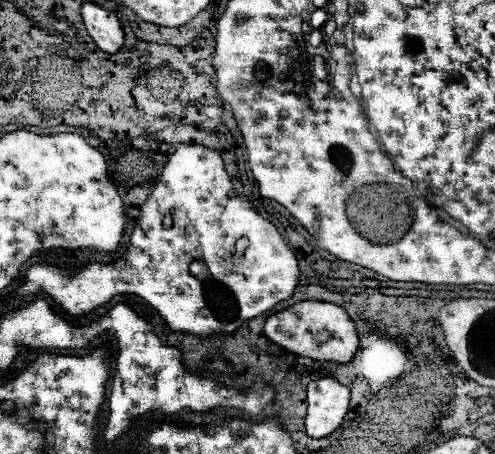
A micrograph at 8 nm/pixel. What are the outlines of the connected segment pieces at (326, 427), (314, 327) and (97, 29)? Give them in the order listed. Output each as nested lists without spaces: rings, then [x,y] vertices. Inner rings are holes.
[[[320,378],[308,384],[306,434],[310,438],[330,436],[348,412],[350,390],[334,378]]]
[[[304,300],[298,302],[282,312],[270,314],[264,326],[266,336],[282,346],[284,350],[296,354],[296,356],[306,356],[312,360],[320,362],[336,362],[336,364],[348,364],[358,350],[358,334],[356,326],[346,314],[342,306],[330,304],[330,302],[314,302],[314,300]],[[328,332],[328,334],[322,334]],[[324,336],[324,338],[322,338]],[[324,340],[324,342],[320,342]]]
[[[86,2],[82,6],[82,20],[88,34],[102,52],[114,54],[120,50],[120,46],[124,44],[124,32],[118,18],[112,12],[100,8],[98,4]]]

